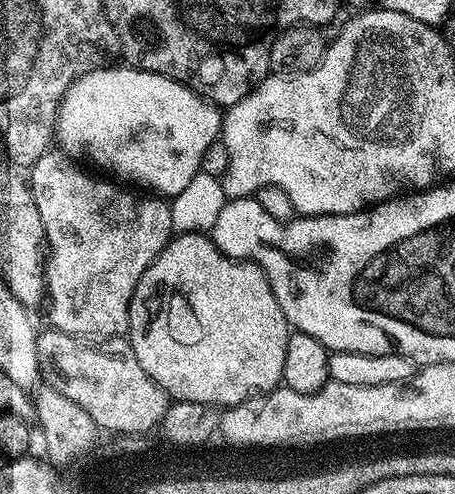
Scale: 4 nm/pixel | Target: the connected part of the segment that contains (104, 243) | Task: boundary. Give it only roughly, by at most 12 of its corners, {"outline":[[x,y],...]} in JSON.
{"outline":[[29,168],[50,326],[127,335],[131,298],[173,238],[171,204]]}

